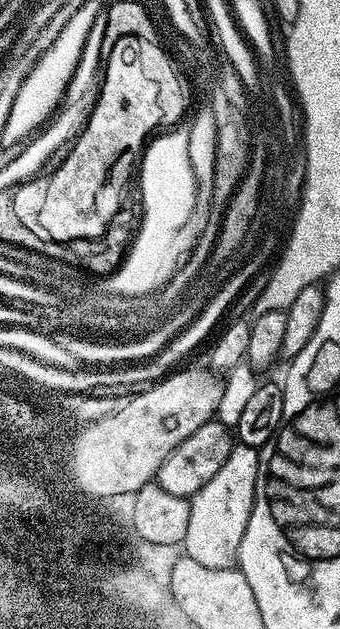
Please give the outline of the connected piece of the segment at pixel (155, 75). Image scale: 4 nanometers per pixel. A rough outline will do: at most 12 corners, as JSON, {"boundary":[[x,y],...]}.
{"boundary":[[119,36],[65,161],[17,185],[32,233],[103,232],[127,161],[184,117],[160,43]]}

